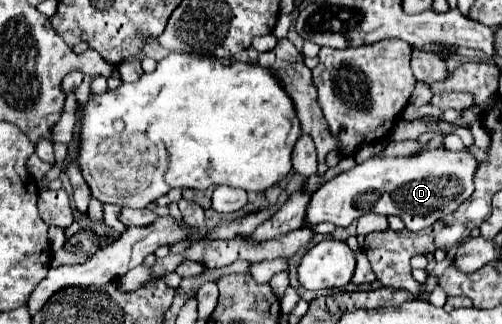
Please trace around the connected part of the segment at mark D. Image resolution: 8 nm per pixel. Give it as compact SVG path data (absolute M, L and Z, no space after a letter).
M425 151L417 157L379 159L371 157L351 171L343 171L325 185L321 185L307 203L305 225L319 225L323 221L347 227L353 219L373 211L381 215L399 215L409 231L425 229L425 225L453 213L473 193L473 171L477 161L469 151Z

